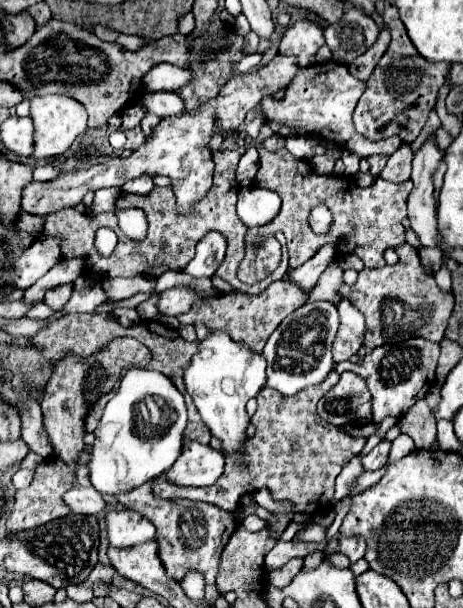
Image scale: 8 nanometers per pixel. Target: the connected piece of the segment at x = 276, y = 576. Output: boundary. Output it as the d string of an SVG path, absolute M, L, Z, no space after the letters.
M295 558L295 560L290 560L289 564L281 566L279 570L271 571L269 573L270 584L277 588L285 588L285 584L289 584L293 580L293 576L301 570L301 566L303 566L303 560Z

